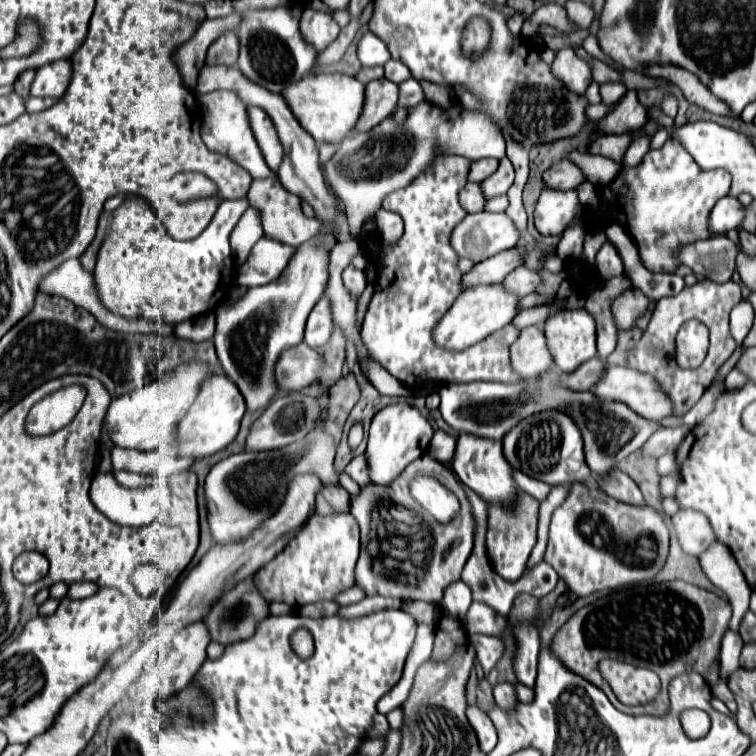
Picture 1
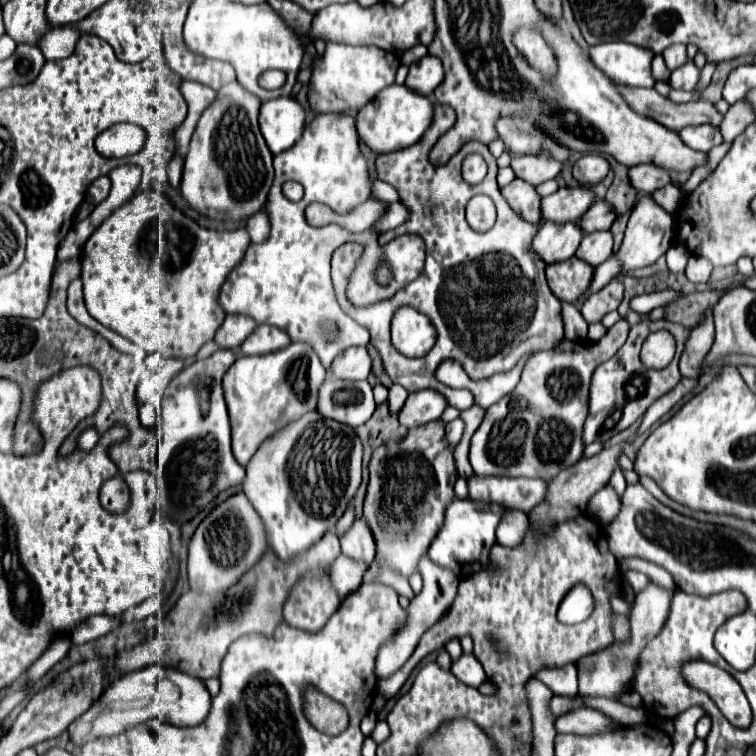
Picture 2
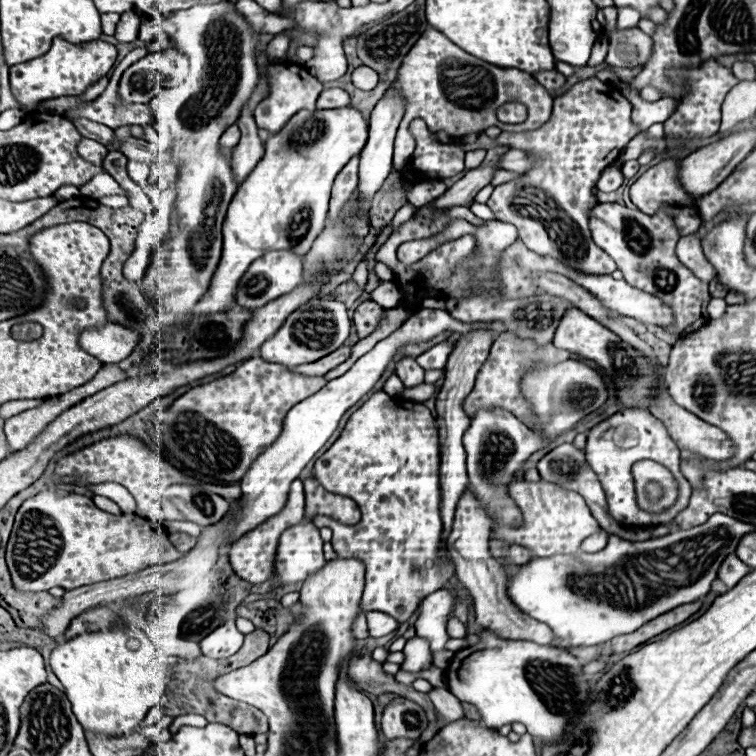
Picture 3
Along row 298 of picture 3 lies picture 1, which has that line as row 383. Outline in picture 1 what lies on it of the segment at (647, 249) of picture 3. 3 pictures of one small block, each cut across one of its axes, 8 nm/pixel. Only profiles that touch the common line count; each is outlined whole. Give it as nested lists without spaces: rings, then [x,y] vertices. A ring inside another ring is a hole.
[[[698,280],[694,286],[684,286],[684,290],[676,296],[668,296],[656,302],[656,308],[652,312],[652,320],[646,328],[646,332],[642,334],[640,342],[636,344],[636,348],[632,350],[630,358],[628,358],[628,366],[646,374],[652,374],[664,388],[664,392],[670,394],[670,398],[674,400],[674,408],[676,408],[676,416],[686,414],[704,394],[704,390],[710,386],[710,382],[714,380],[718,368],[732,356],[732,352],[736,350],[736,342],[732,340],[730,328],[728,328],[728,314],[734,308],[734,304],[738,304],[742,300],[740,294],[740,284],[728,280],[724,284],[712,282],[712,280]],[[686,320],[702,320],[702,324],[708,326],[710,330],[710,350],[706,360],[702,362],[702,366],[694,368],[694,370],[684,370],[676,364],[674,358],[674,338],[678,328],[686,322]]]

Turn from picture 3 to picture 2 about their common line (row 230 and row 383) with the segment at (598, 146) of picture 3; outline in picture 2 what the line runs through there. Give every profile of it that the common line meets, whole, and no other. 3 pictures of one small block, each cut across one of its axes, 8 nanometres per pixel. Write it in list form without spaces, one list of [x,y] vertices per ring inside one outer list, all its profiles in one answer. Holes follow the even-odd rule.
[[[620,318],[612,328],[608,328],[608,332],[598,342],[562,340],[558,348],[532,354],[524,366],[522,378],[514,388],[514,392],[510,392],[508,396],[504,396],[500,402],[492,404],[486,410],[482,424],[478,426],[478,430],[470,440],[468,458],[474,472],[480,476],[484,474],[512,476],[512,478],[524,476],[524,478],[542,478],[550,482],[560,470],[576,464],[584,454],[582,428],[588,416],[588,394],[590,394],[588,388],[590,388],[592,372],[596,370],[598,364],[610,360],[618,352],[618,348],[626,342],[628,330],[630,330],[630,324],[624,318]]]

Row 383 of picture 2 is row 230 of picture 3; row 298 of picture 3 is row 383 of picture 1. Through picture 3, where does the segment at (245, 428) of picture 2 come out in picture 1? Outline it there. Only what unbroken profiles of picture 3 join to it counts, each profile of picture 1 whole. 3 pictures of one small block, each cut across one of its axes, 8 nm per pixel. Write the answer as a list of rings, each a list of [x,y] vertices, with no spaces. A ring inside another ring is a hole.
[[[208,376],[208,380],[204,380],[204,384],[200,386],[200,392],[192,402],[192,408],[188,408],[188,412],[178,424],[176,448],[180,458],[198,460],[226,448],[238,434],[244,410],[244,398],[236,384],[232,384],[232,380],[228,380],[226,376]]]

